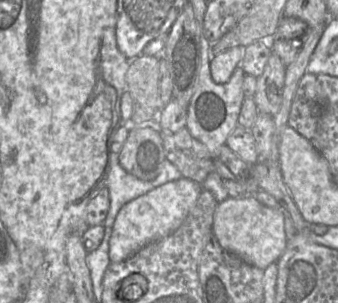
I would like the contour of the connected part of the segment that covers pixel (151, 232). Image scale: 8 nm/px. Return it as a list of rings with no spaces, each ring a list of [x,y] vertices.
[[[181,177],[162,184],[123,205],[115,218],[109,240],[110,262],[122,262],[145,245],[172,234],[182,224],[201,191],[201,184]]]

